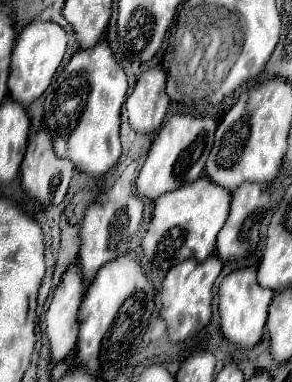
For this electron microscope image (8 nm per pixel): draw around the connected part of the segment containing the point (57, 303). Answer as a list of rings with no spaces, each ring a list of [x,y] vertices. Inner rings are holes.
[[[78,264],[68,266],[46,310],[46,332],[50,338],[52,358],[60,362],[76,346],[78,308],[84,296],[84,278]]]

